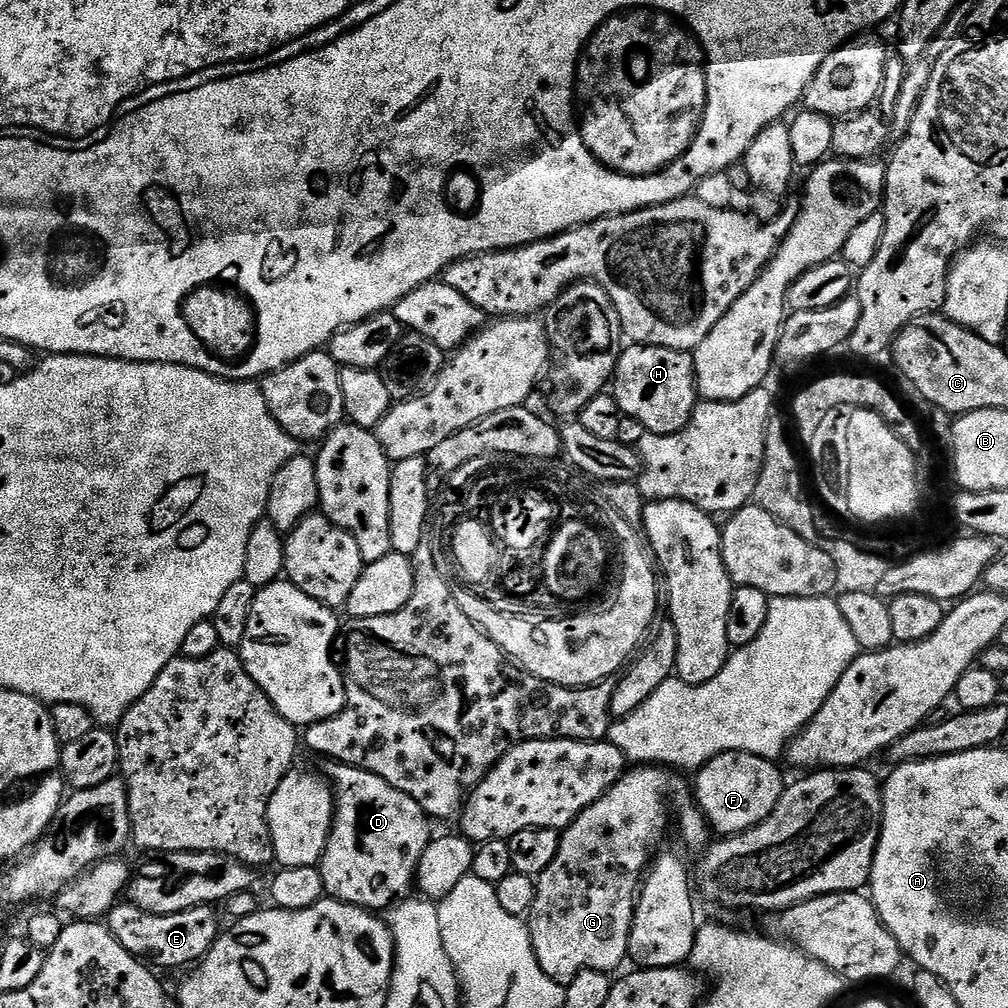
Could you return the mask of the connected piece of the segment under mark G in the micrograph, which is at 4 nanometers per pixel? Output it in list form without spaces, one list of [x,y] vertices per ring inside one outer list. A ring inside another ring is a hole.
[[[663,766],[633,769],[625,771],[598,802],[586,806],[572,825],[560,832],[558,854],[554,854],[554,862],[536,880],[536,901],[526,923],[538,962],[552,980],[567,982],[587,968],[612,974],[628,956],[628,936],[637,903],[634,897],[668,828],[668,800],[664,796],[680,796],[684,792],[684,784],[673,769]]]

